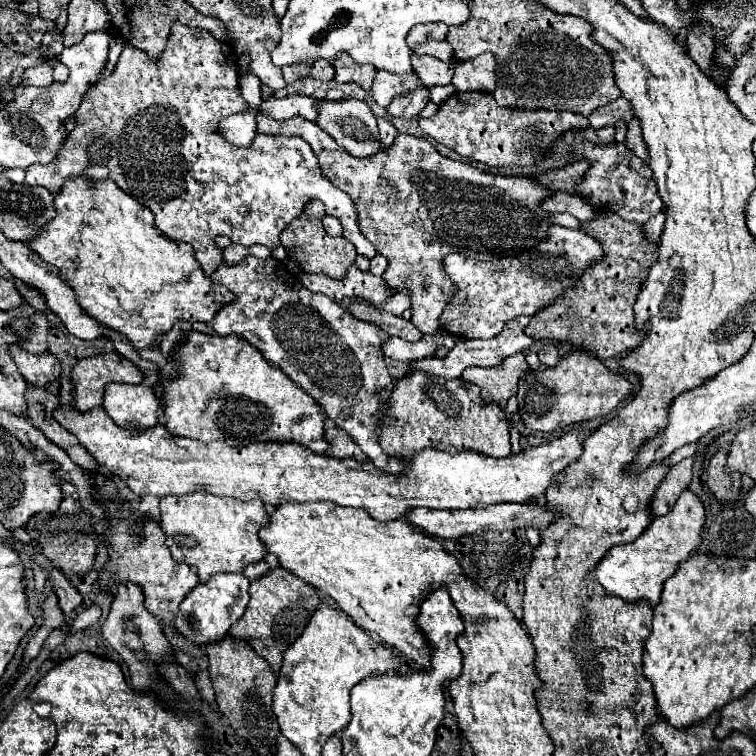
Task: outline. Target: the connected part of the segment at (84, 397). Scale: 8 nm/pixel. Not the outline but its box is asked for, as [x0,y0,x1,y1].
[73,352,143,412]

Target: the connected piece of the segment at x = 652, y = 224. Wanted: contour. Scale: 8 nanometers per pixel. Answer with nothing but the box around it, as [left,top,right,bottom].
[643,214,665,242]

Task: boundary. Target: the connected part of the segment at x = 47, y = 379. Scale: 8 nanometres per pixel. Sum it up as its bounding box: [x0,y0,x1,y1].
[9,346,61,386]

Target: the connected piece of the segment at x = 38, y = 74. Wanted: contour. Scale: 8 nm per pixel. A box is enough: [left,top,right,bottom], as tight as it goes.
[19,62,53,86]

